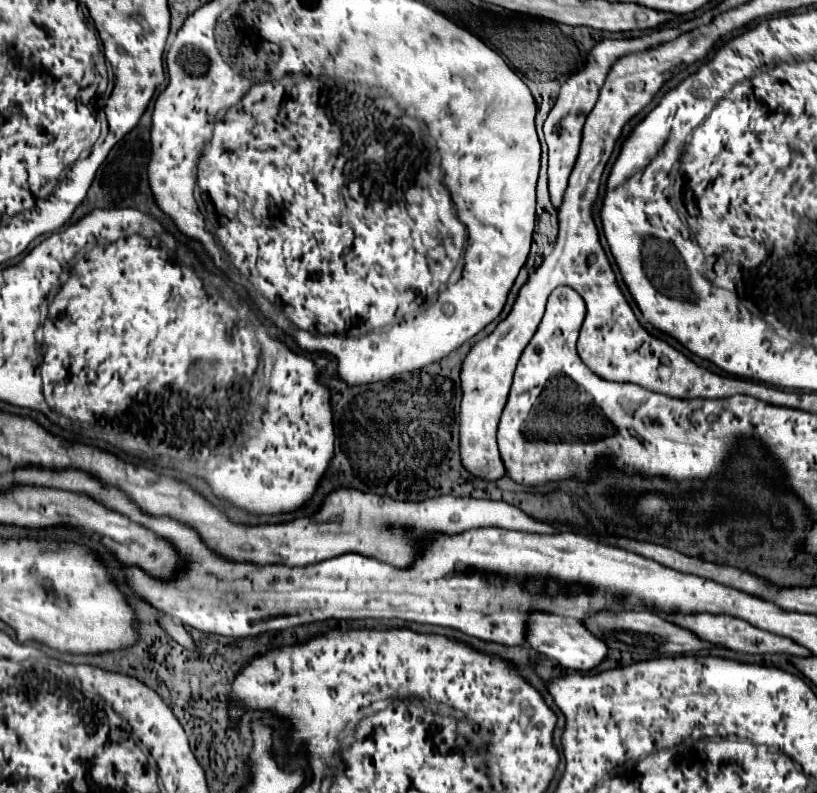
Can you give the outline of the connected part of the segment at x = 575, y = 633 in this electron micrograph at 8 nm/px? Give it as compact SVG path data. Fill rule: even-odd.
M532 613L528 623L528 645L570 671L592 671L610 655L610 647L604 645L604 641L600 641L600 637L596 637L582 621L558 615L552 617L550 613Z

